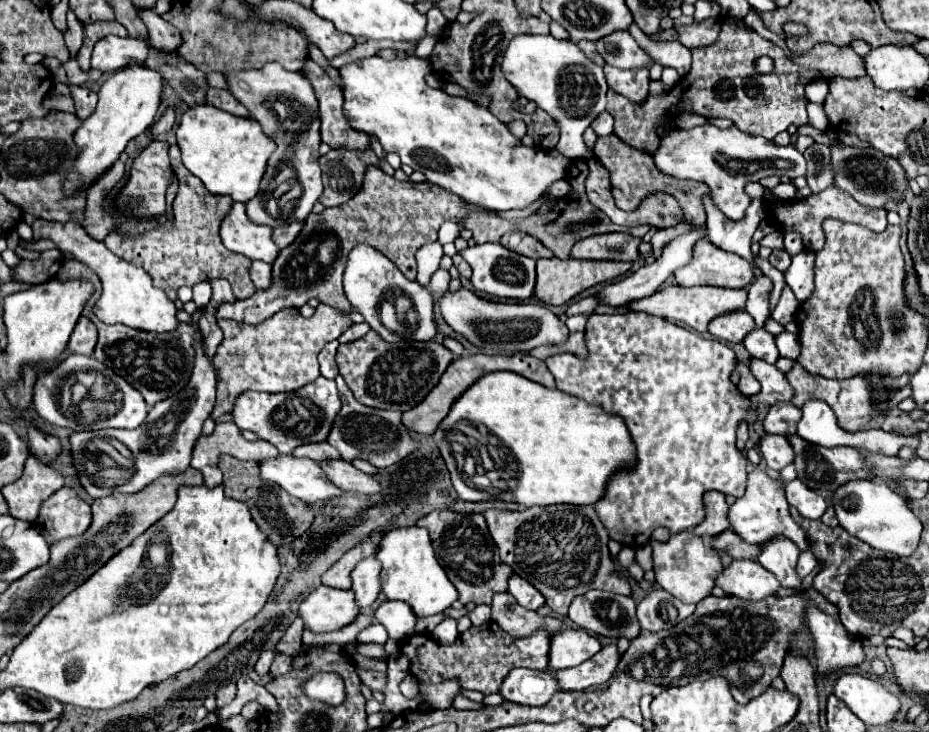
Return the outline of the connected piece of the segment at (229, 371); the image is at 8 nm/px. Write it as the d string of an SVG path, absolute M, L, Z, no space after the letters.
M320 304L314 312L314 316L310 318L302 318L298 308L286 308L280 310L278 314L274 314L272 318L268 318L262 324L250 326L244 322L236 322L236 320L226 320L220 318L218 326L224 330L224 340L218 346L218 352L214 356L214 366L218 370L218 398L216 398L216 408L212 412L212 420L218 420L224 414L232 412L234 406L234 398L238 398L240 394L244 394L246 390L258 390L258 392L292 392L298 390L302 386L306 386L308 382L314 382L320 376L318 370L318 352L322 350L322 346L326 342L336 340L344 330L348 330L348 326L352 326L354 322L350 320L350 316L342 314L340 310L328 306L328 304Z

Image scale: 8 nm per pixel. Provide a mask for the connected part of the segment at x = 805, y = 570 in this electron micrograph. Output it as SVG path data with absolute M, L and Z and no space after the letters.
M802 552L800 558L798 558L798 566L796 566L800 578L804 580L806 576L810 576L812 570L816 568L816 564L818 564L818 560L816 560L816 556L812 552Z

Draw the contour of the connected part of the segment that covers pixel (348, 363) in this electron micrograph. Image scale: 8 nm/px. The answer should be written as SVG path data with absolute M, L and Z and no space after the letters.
M374 330L356 342L340 344L336 354L340 374L360 404L398 412L406 412L420 404L438 384L452 358L452 352L438 342L414 342L406 338L396 344L388 344Z

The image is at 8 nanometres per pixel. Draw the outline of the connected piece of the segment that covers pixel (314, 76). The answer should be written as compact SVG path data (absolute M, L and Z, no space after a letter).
M310 58L304 64L308 78L312 80L316 98L320 102L320 120L322 120L322 142L330 148L344 150L368 150L370 138L350 128L348 120L342 114L342 90L336 82L330 80L328 72L320 68Z

